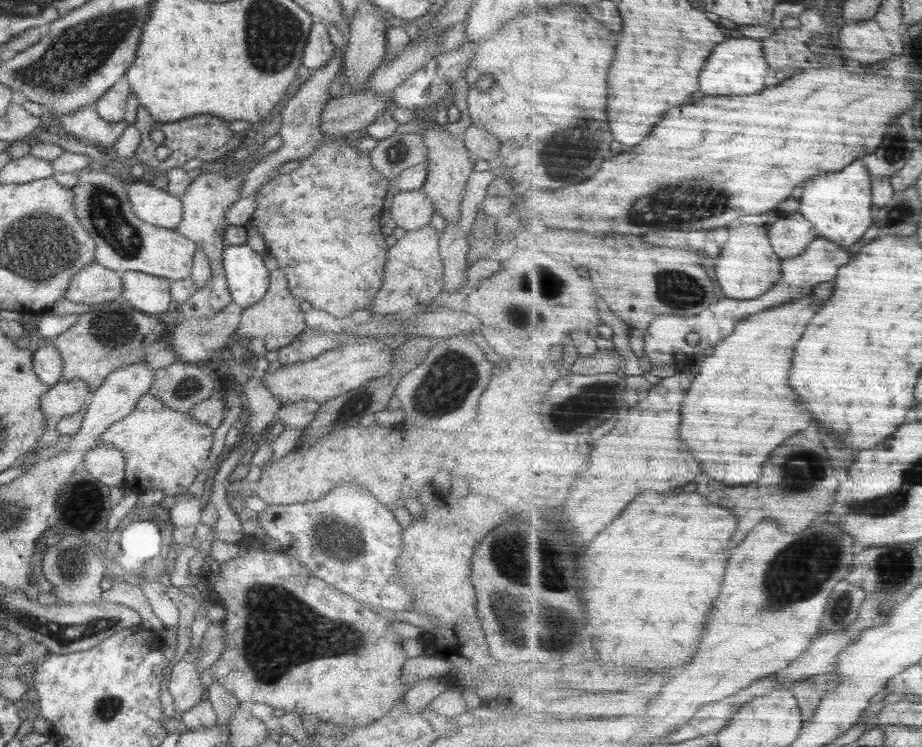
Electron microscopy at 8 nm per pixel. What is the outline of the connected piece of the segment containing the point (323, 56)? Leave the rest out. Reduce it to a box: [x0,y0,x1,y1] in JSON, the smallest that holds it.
[302,16,335,71]

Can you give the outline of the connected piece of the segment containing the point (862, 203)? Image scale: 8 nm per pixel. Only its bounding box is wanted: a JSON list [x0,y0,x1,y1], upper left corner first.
[800,159,874,248]

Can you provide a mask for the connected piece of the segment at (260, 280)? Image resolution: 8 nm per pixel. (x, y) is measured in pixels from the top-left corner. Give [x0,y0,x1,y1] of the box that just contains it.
[223,245,269,309]

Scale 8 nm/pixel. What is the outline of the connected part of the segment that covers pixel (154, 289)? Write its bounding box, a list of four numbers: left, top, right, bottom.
[120,270,172,315]

